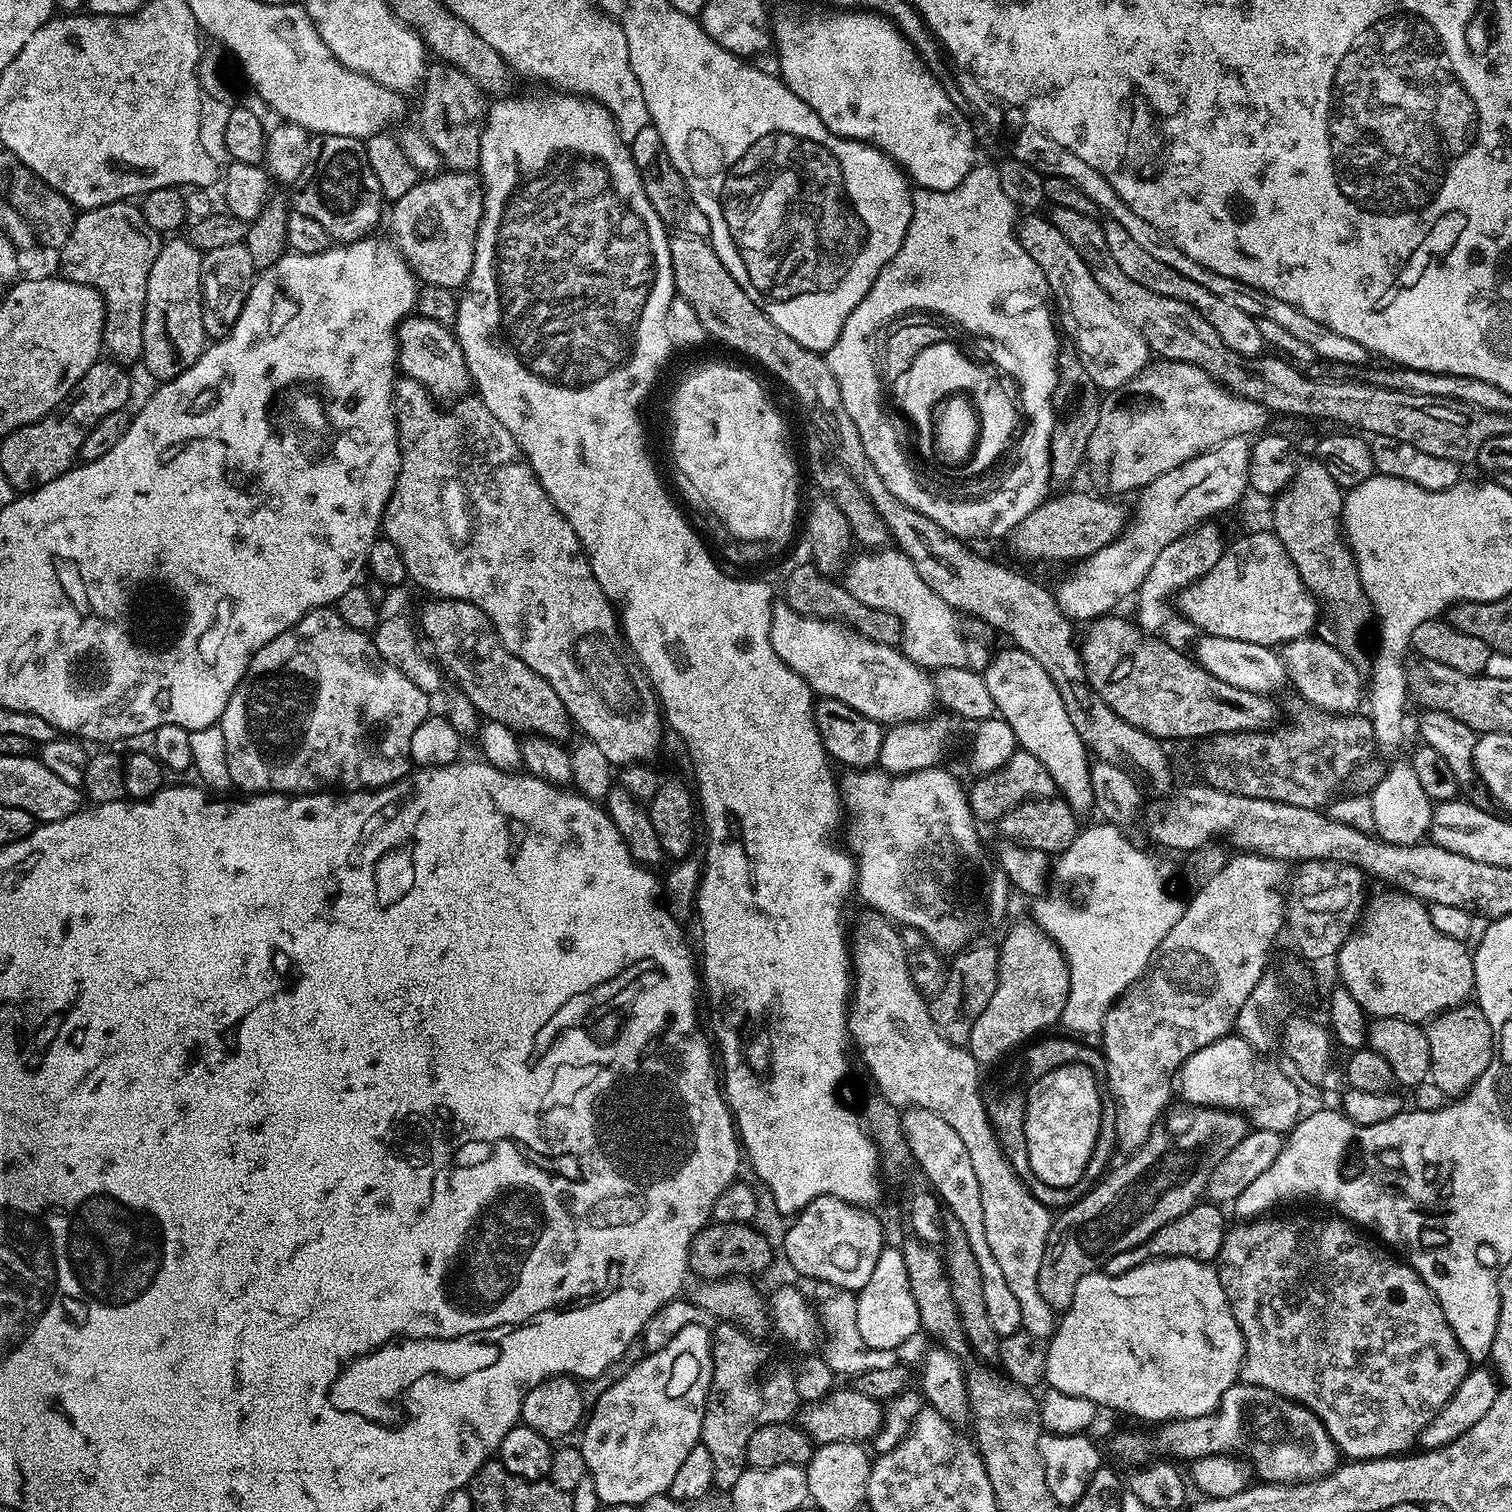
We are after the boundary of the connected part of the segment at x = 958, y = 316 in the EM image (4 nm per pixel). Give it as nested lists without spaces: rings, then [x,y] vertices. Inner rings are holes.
[[[980,162],[980,163],[977,163],[977,164],[976,164],[976,165],[975,165],[975,166],[974,166],[974,167],[972,167],[972,169],[971,169],[971,170],[970,170],[970,174],[966,174],[966,178],[965,178],[965,179],[964,179],[964,180],[963,180],[963,181],[962,181],[962,182],[961,182],[961,184],[959,184],[959,185],[958,185],[958,186],[954,186],[954,190],[946,190],[946,191],[945,191],[945,192],[930,192],[930,191],[927,191],[927,190],[916,190],[916,191],[913,191],[913,193],[912,193],[912,217],[911,217],[911,218],[910,218],[910,226],[909,226],[909,227],[908,227],[908,229],[907,229],[907,230],[906,230],[906,238],[905,238],[905,239],[904,239],[904,241],[903,241],[903,242],[902,242],[902,246],[901,246],[901,247],[900,247],[900,249],[899,249],[899,250],[898,250],[898,254],[894,254],[894,258],[893,258],[893,259],[892,259],[892,260],[891,260],[891,262],[890,262],[890,263],[889,263],[889,264],[887,264],[887,265],[886,265],[886,266],[885,266],[885,268],[884,268],[884,269],[883,269],[883,270],[882,270],[882,274],[878,274],[878,278],[874,278],[874,286],[870,286],[870,290],[869,290],[869,291],[868,291],[868,293],[867,293],[867,294],[866,294],[866,298],[862,298],[862,302],[858,302],[858,306],[854,306],[854,310],[853,310],[853,311],[852,311],[852,313],[851,313],[851,314],[850,314],[850,318],[846,318],[846,322],[845,322],[845,323],[844,323],[844,325],[843,325],[843,326],[842,326],[842,334],[841,334],[841,335],[840,335],[840,337],[839,337],[839,338],[838,338],[838,342],[834,342],[834,346],[830,346],[830,350],[829,350],[829,351],[828,351],[828,352],[827,352],[827,354],[826,354],[826,359],[827,359],[827,362],[828,362],[828,365],[829,365],[829,366],[830,366],[830,370],[831,370],[831,371],[832,371],[832,373],[833,373],[833,374],[834,374],[834,378],[835,378],[835,379],[836,379],[836,381],[837,381],[837,382],[838,382],[838,390],[842,390],[842,406],[846,406],[846,414],[850,414],[850,419],[852,419],[852,420],[853,420],[853,421],[854,421],[854,426],[858,426],[858,435],[859,435],[859,436],[860,436],[860,437],[862,437],[862,446],[863,446],[863,448],[865,448],[865,450],[866,450],[866,454],[867,454],[867,455],[868,455],[868,457],[869,457],[869,458],[870,458],[870,462],[872,462],[872,463],[873,463],[873,465],[874,465],[874,470],[877,470],[877,471],[878,471],[878,474],[882,474],[882,482],[886,482],[886,488],[887,488],[887,489],[888,489],[888,490],[889,490],[889,492],[890,492],[890,494],[893,494],[893,496],[895,496],[895,497],[896,497],[896,498],[898,498],[898,500],[899,500],[899,501],[900,501],[900,502],[905,502],[905,504],[906,504],[906,506],[910,506],[910,508],[911,508],[911,509],[914,509],[914,510],[917,510],[917,512],[919,512],[919,513],[920,513],[920,514],[925,514],[925,515],[926,515],[926,516],[927,516],[927,517],[928,517],[928,518],[930,518],[930,520],[931,520],[931,521],[934,521],[934,522],[938,522],[938,526],[942,526],[942,528],[943,528],[943,529],[944,529],[944,530],[946,530],[946,532],[947,532],[947,533],[949,533],[949,534],[950,534],[950,535],[952,535],[952,536],[954,536],[954,537],[958,537],[958,538],[959,538],[959,539],[960,539],[960,540],[963,540],[963,541],[965,541],[965,542],[973,542],[973,541],[972,541],[972,540],[974,540],[974,539],[976,539],[976,538],[998,538],[998,537],[1000,537],[1000,536],[1004,536],[1004,537],[1007,537],[1007,536],[1008,536],[1008,535],[1009,535],[1009,534],[1010,534],[1010,533],[1011,533],[1011,532],[1012,532],[1012,531],[1013,531],[1013,529],[1015,529],[1015,528],[1016,528],[1016,527],[1017,527],[1017,526],[1018,526],[1018,523],[1019,523],[1019,522],[1022,522],[1022,520],[1023,520],[1023,519],[1024,519],[1024,518],[1026,518],[1026,515],[1027,515],[1027,514],[1030,514],[1030,513],[1032,513],[1032,512],[1033,512],[1033,510],[1035,510],[1035,509],[1036,509],[1036,508],[1037,508],[1037,506],[1039,506],[1039,505],[1040,505],[1040,504],[1041,504],[1041,502],[1043,502],[1043,501],[1044,501],[1044,500],[1045,500],[1045,499],[1047,499],[1047,496],[1048,496],[1048,495],[1049,495],[1049,492],[1048,492],[1048,484],[1049,484],[1049,485],[1051,485],[1051,482],[1052,482],[1052,479],[1051,479],[1051,446],[1052,446],[1052,434],[1053,434],[1053,422],[1054,422],[1054,420],[1055,420],[1055,417],[1056,417],[1056,407],[1055,407],[1055,404],[1053,404],[1053,402],[1052,402],[1052,393],[1053,393],[1053,392],[1055,392],[1055,390],[1056,390],[1056,379],[1057,379],[1057,373],[1056,373],[1056,355],[1057,355],[1057,353],[1058,353],[1058,352],[1059,352],[1059,349],[1060,349],[1060,344],[1059,344],[1059,342],[1058,342],[1058,343],[1057,343],[1057,342],[1056,342],[1056,332],[1057,332],[1057,334],[1058,334],[1058,324],[1057,324],[1057,321],[1056,321],[1056,320],[1055,320],[1055,319],[1054,319],[1054,312],[1053,312],[1053,309],[1052,309],[1052,308],[1051,308],[1051,307],[1050,307],[1050,304],[1049,304],[1049,300],[1050,300],[1050,293],[1049,293],[1049,291],[1048,291],[1048,283],[1047,283],[1047,282],[1046,282],[1046,278],[1045,278],[1045,277],[1044,277],[1044,275],[1043,275],[1043,274],[1042,274],[1042,270],[1041,270],[1041,269],[1040,269],[1040,268],[1039,268],[1039,266],[1038,266],[1038,265],[1037,265],[1037,264],[1036,264],[1036,263],[1035,263],[1035,262],[1034,262],[1034,258],[1030,258],[1030,254],[1026,254],[1026,250],[1024,250],[1024,249],[1023,249],[1023,248],[1022,248],[1022,246],[1021,246],[1021,245],[1020,245],[1020,240],[1019,240],[1019,238],[1018,238],[1018,237],[1017,237],[1017,236],[1016,236],[1016,229],[1017,229],[1017,225],[1016,225],[1016,223],[1017,223],[1017,220],[1018,220],[1018,215],[1017,215],[1017,216],[1016,216],[1016,213],[1018,213],[1018,208],[1017,208],[1017,206],[1016,206],[1016,205],[1015,205],[1015,204],[1013,204],[1013,202],[1012,202],[1012,201],[1011,201],[1011,200],[1010,200],[1010,198],[1008,198],[1008,197],[1007,197],[1007,196],[1006,196],[1006,194],[1004,194],[1004,193],[1003,193],[1003,192],[1002,192],[1002,183],[1000,183],[1000,182],[999,182],[999,174],[998,174],[998,172],[997,172],[997,169],[996,169],[996,168],[995,168],[995,167],[993,167],[993,165],[992,165],[992,166],[990,166],[990,165],[988,165],[988,164],[983,164],[983,162]],[[884,327],[886,327],[886,328],[885,328],[885,329],[887,329],[887,328],[889,328],[889,329],[894,329],[894,328],[897,328],[897,329],[898,329],[898,330],[910,330],[910,331],[911,331],[911,332],[919,332],[919,333],[921,333],[921,334],[927,334],[927,332],[928,332],[928,331],[932,331],[932,332],[937,332],[937,334],[938,334],[938,335],[940,335],[940,336],[944,336],[944,335],[948,335],[948,336],[953,336],[953,338],[954,338],[954,339],[956,339],[956,340],[957,340],[957,342],[958,342],[958,343],[960,343],[960,348],[952,348],[952,349],[950,349],[950,350],[949,350],[949,352],[944,352],[944,353],[940,353],[940,352],[939,352],[939,350],[938,350],[938,349],[936,349],[936,348],[924,348],[924,347],[925,347],[925,346],[916,346],[916,347],[913,347],[913,348],[912,348],[912,349],[911,349],[911,351],[909,351],[909,352],[908,352],[908,353],[907,353],[907,356],[908,356],[908,355],[909,355],[909,356],[908,356],[908,358],[906,358],[906,359],[904,359],[904,360],[903,360],[903,362],[900,362],[900,363],[898,363],[898,364],[897,364],[897,366],[896,366],[896,365],[894,365],[894,364],[884,364],[884,365],[882,365],[882,366],[881,366],[881,368],[880,368],[880,372],[881,372],[881,374],[882,374],[882,375],[884,375],[884,380],[885,380],[885,382],[886,382],[886,383],[888,383],[888,393],[886,393],[886,394],[885,394],[885,396],[884,396],[884,400],[883,400],[883,398],[882,398],[882,386],[881,386],[881,384],[880,384],[880,376],[879,376],[879,374],[878,374],[878,368],[877,368],[877,366],[876,366],[876,338],[877,338],[877,336],[878,336],[878,334],[879,334],[879,332],[880,332],[880,330],[881,330],[881,329],[882,329],[882,328],[884,328]],[[976,336],[985,336],[985,338],[986,338],[986,339],[988,339],[988,340],[993,340],[993,342],[994,342],[994,343],[996,343],[996,344],[1001,344],[1001,346],[1002,346],[1002,347],[1004,347],[1004,348],[1005,348],[1005,350],[1006,350],[1006,351],[1008,351],[1008,352],[999,352],[999,350],[998,350],[998,349],[996,349],[996,348],[991,348],[991,346],[990,346],[990,345],[988,345],[988,344],[979,344],[979,342],[978,342],[978,341],[976,341]],[[936,372],[937,372],[937,374],[938,374],[938,375],[940,375],[940,376],[941,376],[941,378],[942,378],[942,379],[944,379],[944,380],[948,380],[948,384],[949,384],[949,386],[950,386],[950,388],[949,388],[949,390],[948,390],[948,391],[947,391],[947,396],[945,396],[945,395],[942,395],[942,394],[941,394],[941,393],[940,393],[940,394],[938,394],[938,393],[936,393]],[[1020,377],[1022,377],[1022,379],[1023,379],[1023,385],[1022,385],[1022,387],[1023,387],[1023,394],[1024,394],[1024,401],[1026,401],[1026,406],[1022,406],[1022,408],[1020,408],[1020,410],[1018,410],[1018,412],[1012,412],[1012,408],[1010,408],[1010,404],[1008,404],[1008,402],[1006,402],[1006,400],[1010,400],[1010,398],[1014,398],[1014,386],[1016,386],[1016,382],[1018,382],[1018,378],[1020,378]],[[966,396],[968,396],[968,398],[972,398],[972,402],[974,402],[974,404],[972,404],[972,406],[970,406],[970,412],[972,412],[972,418],[978,418],[978,420],[976,420],[976,421],[975,421],[975,422],[974,422],[974,434],[975,434],[975,436],[974,436],[974,441],[973,441],[973,445],[971,445],[971,446],[970,446],[970,449],[969,449],[969,454],[966,454],[966,455],[965,455],[965,457],[963,457],[963,458],[962,458],[962,462],[954,462],[954,460],[953,460],[953,459],[948,459],[948,460],[941,460],[941,458],[940,458],[940,455],[939,455],[939,454],[938,454],[938,442],[937,442],[937,441],[936,441],[936,440],[935,440],[935,439],[936,439],[936,426],[937,426],[937,425],[938,425],[938,424],[939,424],[939,419],[938,419],[938,417],[939,417],[939,416],[940,416],[940,414],[941,414],[941,412],[944,412],[944,406],[943,406],[943,403],[944,403],[944,402],[945,402],[945,401],[946,401],[946,399],[947,399],[947,400],[949,400],[949,401],[953,401],[953,400],[957,400],[957,398],[962,398],[962,400],[963,400],[963,401],[965,401],[965,402],[966,402]],[[1016,420],[1032,420],[1032,424],[1028,424],[1028,426],[1026,426],[1026,428],[1022,428],[1022,426],[1012,426],[1012,424],[1014,424],[1014,422],[1016,422]],[[978,466],[980,466],[980,467],[981,467],[981,468],[982,468],[982,469],[984,469],[984,470],[986,470],[986,469],[988,469],[988,468],[990,468],[990,469],[992,469],[992,470],[991,470],[991,472],[990,472],[990,480],[991,480],[991,482],[992,482],[992,483],[994,483],[994,484],[998,484],[998,486],[997,486],[997,487],[996,487],[996,488],[994,488],[994,489],[992,489],[992,490],[991,490],[991,491],[990,491],[990,492],[989,492],[989,493],[988,493],[988,494],[987,494],[987,495],[986,495],[986,496],[985,496],[985,498],[984,498],[984,499],[982,499],[982,500],[974,500],[974,501],[970,501],[970,500],[966,500],[966,501],[964,501],[964,502],[956,502],[956,501],[954,501],[954,500],[948,500],[948,499],[946,499],[946,498],[940,498],[940,497],[938,497],[938,496],[936,496],[936,495],[934,495],[934,494],[932,494],[932,493],[931,493],[931,492],[930,492],[930,491],[929,491],[929,490],[928,490],[928,489],[926,489],[926,488],[925,488],[925,486],[924,486],[924,485],[923,485],[923,484],[922,484],[922,483],[924,483],[924,484],[928,484],[928,483],[932,483],[932,484],[936,484],[936,483],[938,483],[938,482],[939,482],[939,480],[940,480],[940,472],[944,472],[944,471],[948,471],[948,476],[949,476],[949,478],[950,478],[950,479],[952,479],[952,480],[953,480],[953,482],[954,482],[954,483],[956,483],[956,484],[958,484],[958,483],[960,483],[960,482],[961,482],[961,480],[964,480],[964,479],[966,479],[966,478],[970,478],[970,477],[972,477],[972,476],[973,476],[973,474],[974,474],[974,471],[976,471],[976,470],[977,470],[977,468],[978,468]]]

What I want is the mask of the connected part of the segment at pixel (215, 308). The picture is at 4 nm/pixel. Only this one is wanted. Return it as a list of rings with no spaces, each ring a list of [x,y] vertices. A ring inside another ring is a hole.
[[[243,243],[221,246],[203,253],[200,261],[200,293],[204,299],[202,326],[205,337],[217,341],[230,334],[234,322],[238,322],[238,314],[242,314],[242,306],[257,275],[254,258],[250,258],[250,250]]]

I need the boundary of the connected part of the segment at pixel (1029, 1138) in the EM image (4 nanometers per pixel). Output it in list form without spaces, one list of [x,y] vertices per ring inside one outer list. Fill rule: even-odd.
[[[1067,1064],[1058,1066],[1058,1070],[1050,1070],[1050,1074],[1042,1074],[1031,1081],[1030,1087],[1026,1092],[1026,1150],[1030,1158],[1030,1173],[1037,1176],[1048,1190],[1068,1190],[1064,1188],[1084,1180],[1084,1171],[1098,1152],[1096,1143],[1100,1140],[1100,1123],[1104,1120],[1104,1104],[1100,1101],[1101,1081],[1096,1080],[1086,1066]]]

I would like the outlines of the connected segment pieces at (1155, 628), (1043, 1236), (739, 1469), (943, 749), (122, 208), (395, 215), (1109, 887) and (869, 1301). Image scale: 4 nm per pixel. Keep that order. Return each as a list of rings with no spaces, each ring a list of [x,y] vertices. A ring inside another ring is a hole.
[[[1204,522],[1191,532],[1185,532],[1162,554],[1158,554],[1154,566],[1150,566],[1150,574],[1142,582],[1139,592],[1135,593],[1136,616],[1134,620],[1139,627],[1149,634],[1159,633],[1160,627],[1168,620],[1168,596],[1175,597],[1183,588],[1189,588],[1196,580],[1200,580],[1207,572],[1218,566],[1218,558],[1222,558],[1226,540],[1220,537],[1220,532],[1212,522]]]
[[[868,914],[864,921],[860,924],[860,929],[854,932],[854,939],[850,944],[850,964],[854,969],[854,995],[850,1000],[848,1009],[848,1031],[851,1039],[860,1047],[860,1056],[864,1059],[864,1064],[868,1067],[868,1072],[872,1075],[872,1080],[876,1083],[875,1091],[879,1095],[884,1096],[895,1108],[907,1110],[909,1108],[925,1108],[926,1110],[934,1110],[934,1114],[938,1114],[942,1118],[946,1118],[946,1123],[949,1126],[954,1126],[954,1130],[958,1130],[958,1138],[962,1138],[962,1142],[966,1142],[966,1154],[970,1154],[970,1162],[974,1165],[974,1175],[978,1177],[978,1191],[982,1194],[982,1222],[986,1222],[986,1242],[990,1245],[990,1250],[994,1254],[994,1258],[998,1262],[998,1267],[1002,1269],[1002,1275],[1006,1277],[1006,1286],[1010,1286],[1010,1294],[1014,1294],[1014,1299],[1018,1301],[1018,1306],[1022,1310],[1021,1329],[1030,1333],[1035,1340],[1044,1342],[1051,1337],[1056,1331],[1058,1323],[1058,1314],[1050,1306],[1050,1302],[1046,1302],[1046,1298],[1042,1298],[1042,1294],[1038,1294],[1038,1266],[1042,1266],[1042,1254],[1046,1250],[1046,1242],[1048,1241],[1048,1232],[1052,1228],[1054,1219],[1053,1213],[1045,1208],[1043,1199],[1032,1197],[1032,1192],[1023,1184],[1021,1173],[1015,1172],[1010,1166],[1010,1162],[1002,1154],[1002,1150],[998,1146],[998,1138],[994,1134],[994,1130],[990,1126],[990,1118],[984,1109],[984,1097],[982,1095],[982,1083],[980,1084],[981,1065],[977,1064],[972,1053],[967,1047],[959,1044],[952,1044],[938,1030],[938,1026],[932,1017],[932,1009],[929,1001],[926,999],[923,992],[914,982],[912,971],[908,968],[908,951],[904,949],[904,943],[900,937],[900,932],[885,917],[879,914]]]
[[[732,1322],[717,1323],[712,1332],[712,1385],[708,1388],[708,1407],[704,1410],[700,1438],[710,1450],[710,1458],[714,1461],[714,1485],[724,1494],[731,1493],[734,1482],[742,1478],[748,1464],[746,1448],[750,1436],[756,1430],[762,1430],[762,1426],[789,1423],[797,1415],[798,1405],[801,1403],[800,1395],[796,1392],[793,1365],[779,1360],[766,1345],[759,1344],[752,1336],[755,1335]]]
[[[942,710],[921,720],[909,720],[891,725],[884,734],[879,751],[879,767],[889,775],[904,775],[919,769],[937,767],[956,742],[970,738],[970,764],[977,775],[996,772],[1018,750],[1012,726],[1000,716],[990,719],[967,719],[962,715]]]
[[[119,200],[81,211],[70,238],[58,249],[59,275],[96,288],[104,297],[104,348],[115,363],[132,366],[144,355],[142,326],[146,306],[146,282],[150,266],[158,258],[161,233],[153,230],[135,203]]]
[[[441,171],[439,174],[420,178],[412,190],[403,194],[392,205],[392,217],[388,220],[390,239],[397,252],[412,267],[417,279],[424,284],[446,286],[453,290],[463,289],[474,262],[474,246],[478,226],[484,209],[484,185],[479,175],[470,172]]]
[[[1099,823],[1088,833],[1077,831],[1074,842],[1059,853],[1060,861],[1054,864],[1054,876],[1076,884],[1080,904],[1044,894],[1033,899],[1030,913],[1044,935],[1059,946],[1068,964],[1070,990],[1063,1027],[1084,1038],[1101,1031],[1104,1016],[1147,972],[1162,938],[1174,930],[1174,922],[1184,913],[1182,900],[1168,889],[1163,866],[1150,853],[1136,848],[1117,825]]]
[[[885,1246],[878,1258],[878,1266],[874,1266],[874,1274],[870,1274],[870,1282],[860,1288],[856,1300],[858,1334],[865,1349],[896,1350],[899,1344],[906,1343],[915,1332],[921,1331],[918,1306],[914,1294],[910,1294],[906,1258],[899,1247]]]

